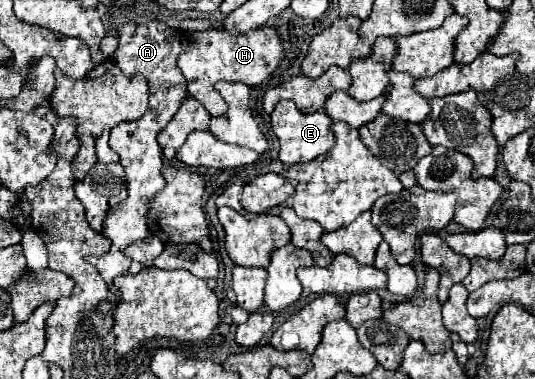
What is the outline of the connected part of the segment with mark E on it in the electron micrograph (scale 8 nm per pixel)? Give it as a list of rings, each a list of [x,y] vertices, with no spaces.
[[[281,101],[275,111],[271,113],[271,127],[275,135],[279,137],[281,151],[279,151],[279,161],[287,167],[303,161],[313,161],[315,157],[327,153],[335,145],[335,135],[331,131],[333,119],[327,113],[301,113],[297,111],[293,101]]]

